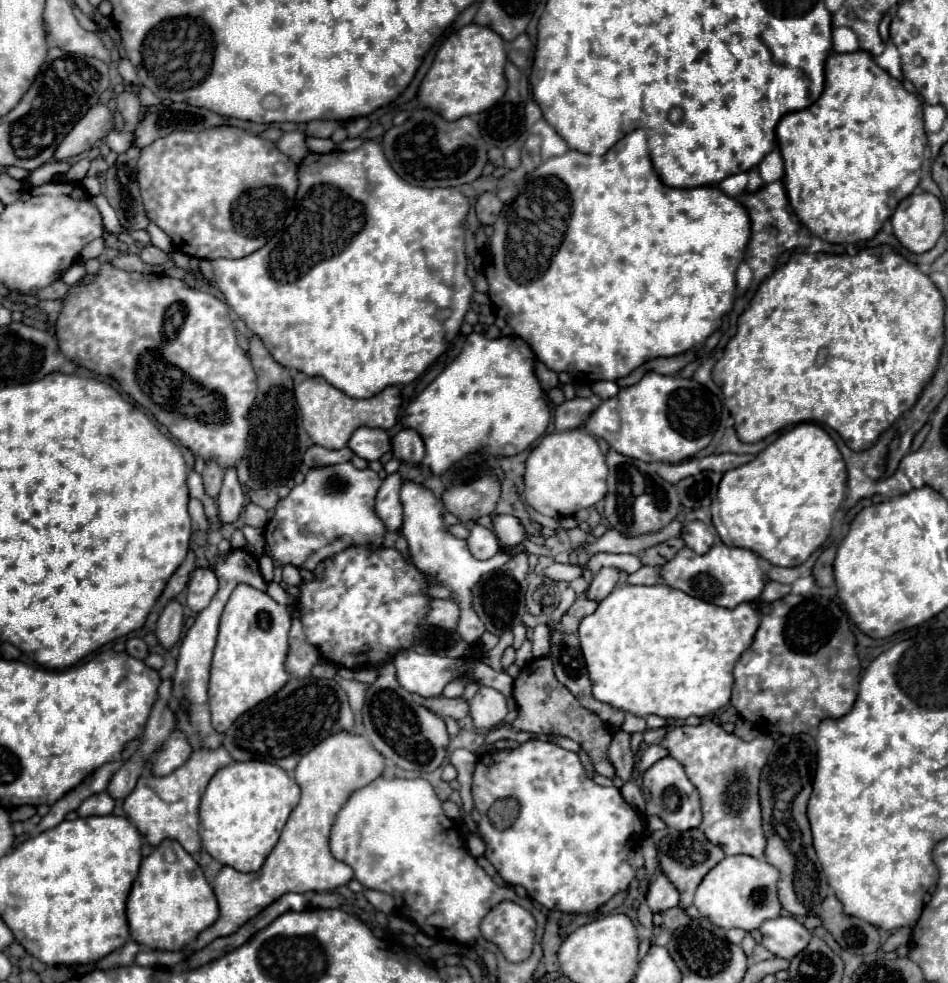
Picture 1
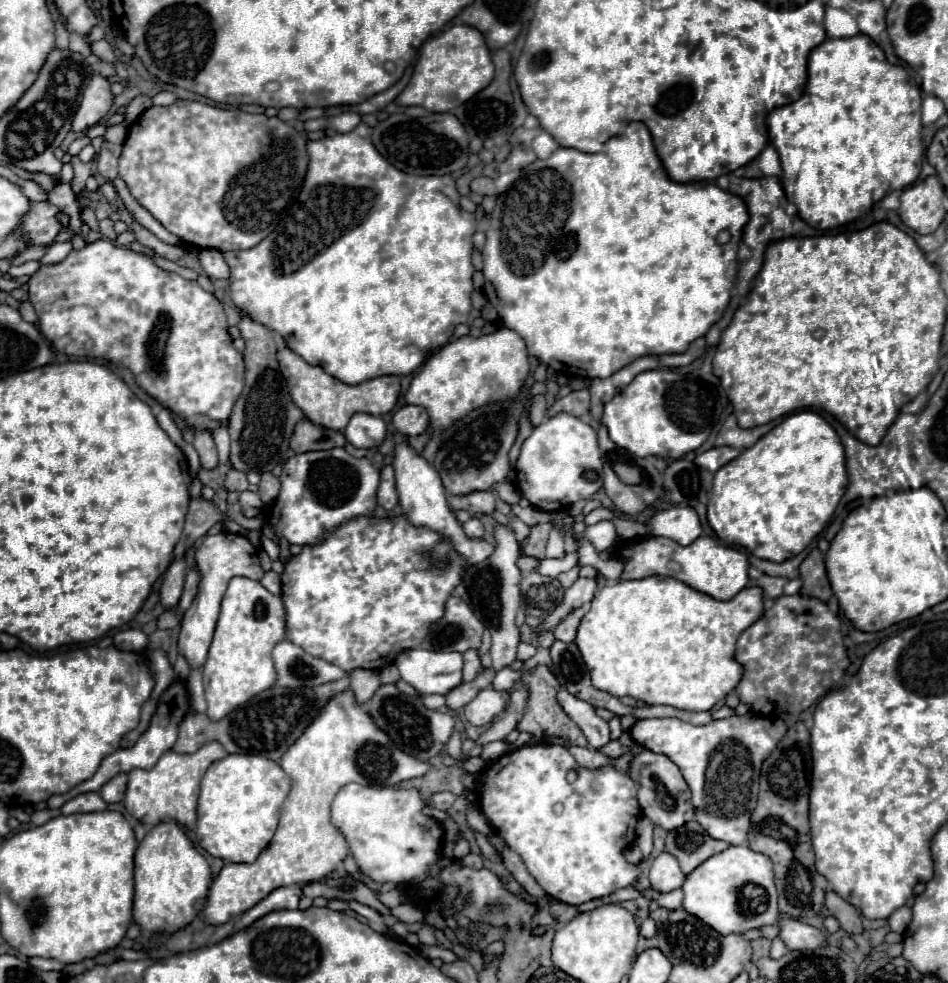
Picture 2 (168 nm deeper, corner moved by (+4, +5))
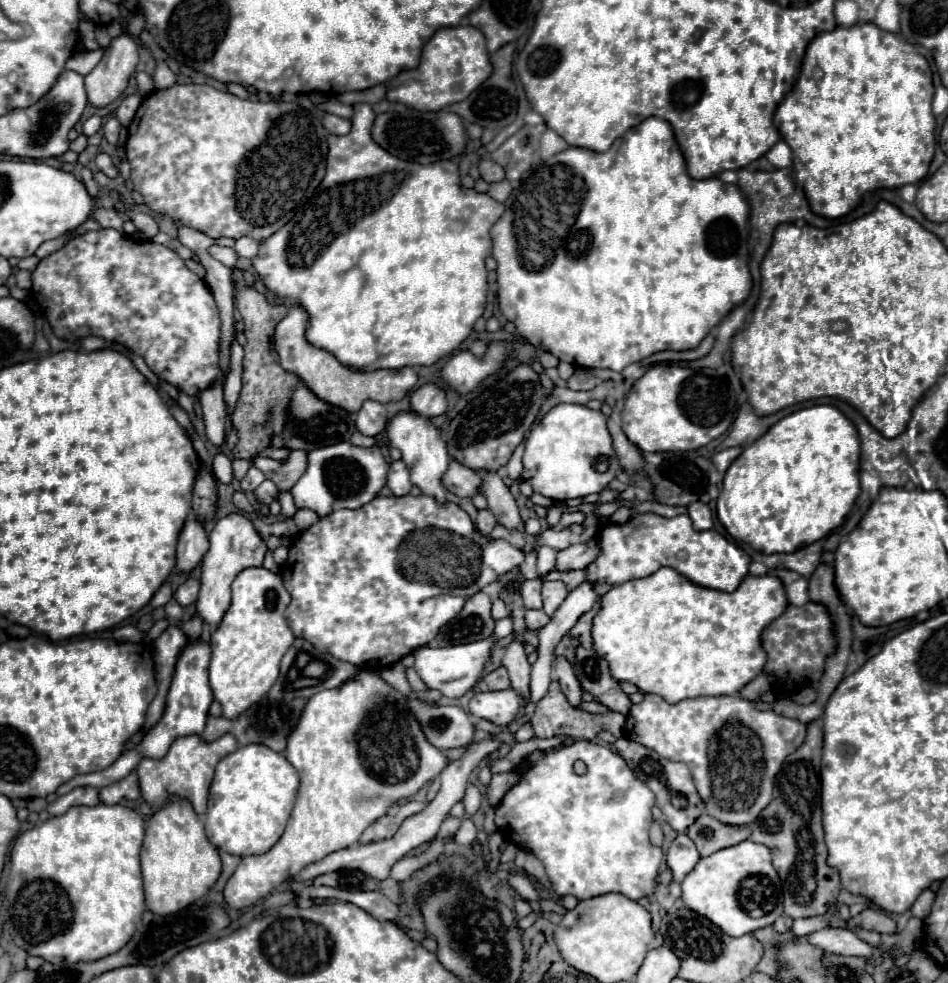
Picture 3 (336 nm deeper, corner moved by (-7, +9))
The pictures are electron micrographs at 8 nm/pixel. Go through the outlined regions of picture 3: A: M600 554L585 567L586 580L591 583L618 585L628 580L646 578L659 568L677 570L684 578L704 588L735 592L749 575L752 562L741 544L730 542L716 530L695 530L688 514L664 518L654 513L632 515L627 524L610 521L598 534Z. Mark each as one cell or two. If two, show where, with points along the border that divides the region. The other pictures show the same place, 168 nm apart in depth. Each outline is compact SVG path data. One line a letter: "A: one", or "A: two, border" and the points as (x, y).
A: one

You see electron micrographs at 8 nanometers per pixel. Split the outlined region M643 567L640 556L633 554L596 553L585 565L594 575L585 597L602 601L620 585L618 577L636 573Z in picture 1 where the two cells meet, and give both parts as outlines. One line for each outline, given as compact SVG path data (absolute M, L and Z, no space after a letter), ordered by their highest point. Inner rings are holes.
M596 553L585 565L593 574L600 571L601 567L615 567L624 575L636 573L643 567L640 556L633 554Z
M601 567L593 577L585 597L599 602L608 597L617 585L620 585L621 581L618 581L618 577L623 577L623 573L615 567Z

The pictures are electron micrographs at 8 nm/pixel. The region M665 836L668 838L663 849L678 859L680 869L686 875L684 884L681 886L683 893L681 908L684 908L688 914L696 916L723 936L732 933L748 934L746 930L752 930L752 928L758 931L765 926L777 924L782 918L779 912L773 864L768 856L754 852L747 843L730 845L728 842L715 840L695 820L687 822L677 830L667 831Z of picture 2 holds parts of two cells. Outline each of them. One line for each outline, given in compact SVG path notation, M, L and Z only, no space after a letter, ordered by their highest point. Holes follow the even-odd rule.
M695 820L687 822L677 830L667 831L665 836L668 838L663 849L678 859L680 869L685 875L690 874L707 858L730 847L728 842L715 840L708 835Z
M747 843L730 845L726 850L704 860L700 866L686 875L681 891L683 893L681 908L723 936L732 933L748 934L746 930L752 930L752 928L758 931L765 926L777 924L782 918L779 912L772 860L764 854L754 852Z

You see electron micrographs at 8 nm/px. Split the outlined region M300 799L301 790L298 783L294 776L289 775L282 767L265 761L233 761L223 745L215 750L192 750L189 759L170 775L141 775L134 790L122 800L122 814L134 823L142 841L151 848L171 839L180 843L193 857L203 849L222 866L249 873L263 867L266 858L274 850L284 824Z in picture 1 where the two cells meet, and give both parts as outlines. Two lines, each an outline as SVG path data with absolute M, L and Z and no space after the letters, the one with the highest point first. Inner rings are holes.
M224 745L215 750L192 750L189 759L170 775L141 775L134 790L122 800L122 814L134 823L142 841L151 848L171 839L180 843L191 856L196 857L202 850L199 834L199 805L202 795L214 774L232 762L232 756L225 750Z
M233 761L214 774L202 795L199 805L199 834L202 849L222 866L230 866L244 873L258 871L274 850L284 824L300 799L301 790L298 783L294 776L289 775L282 767L265 761Z

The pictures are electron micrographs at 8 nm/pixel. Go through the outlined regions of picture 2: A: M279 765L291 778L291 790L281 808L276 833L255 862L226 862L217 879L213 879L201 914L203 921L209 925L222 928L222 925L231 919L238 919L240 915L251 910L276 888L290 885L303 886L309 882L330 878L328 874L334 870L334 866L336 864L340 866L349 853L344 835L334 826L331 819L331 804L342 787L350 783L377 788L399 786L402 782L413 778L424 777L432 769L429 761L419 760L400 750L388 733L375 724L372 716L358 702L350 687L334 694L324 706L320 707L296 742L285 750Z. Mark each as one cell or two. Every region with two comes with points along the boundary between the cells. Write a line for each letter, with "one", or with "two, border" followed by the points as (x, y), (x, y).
A: one

